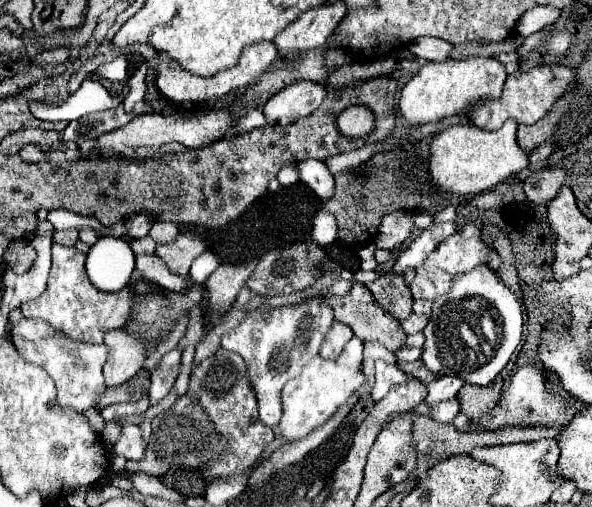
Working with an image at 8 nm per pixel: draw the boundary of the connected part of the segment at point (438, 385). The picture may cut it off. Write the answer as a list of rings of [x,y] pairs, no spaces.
[[[441,376],[439,380],[433,380],[427,384],[427,404],[437,404],[437,402],[443,402],[443,400],[449,400],[449,398],[455,398],[459,388],[463,386],[463,380],[457,378],[457,376]]]

